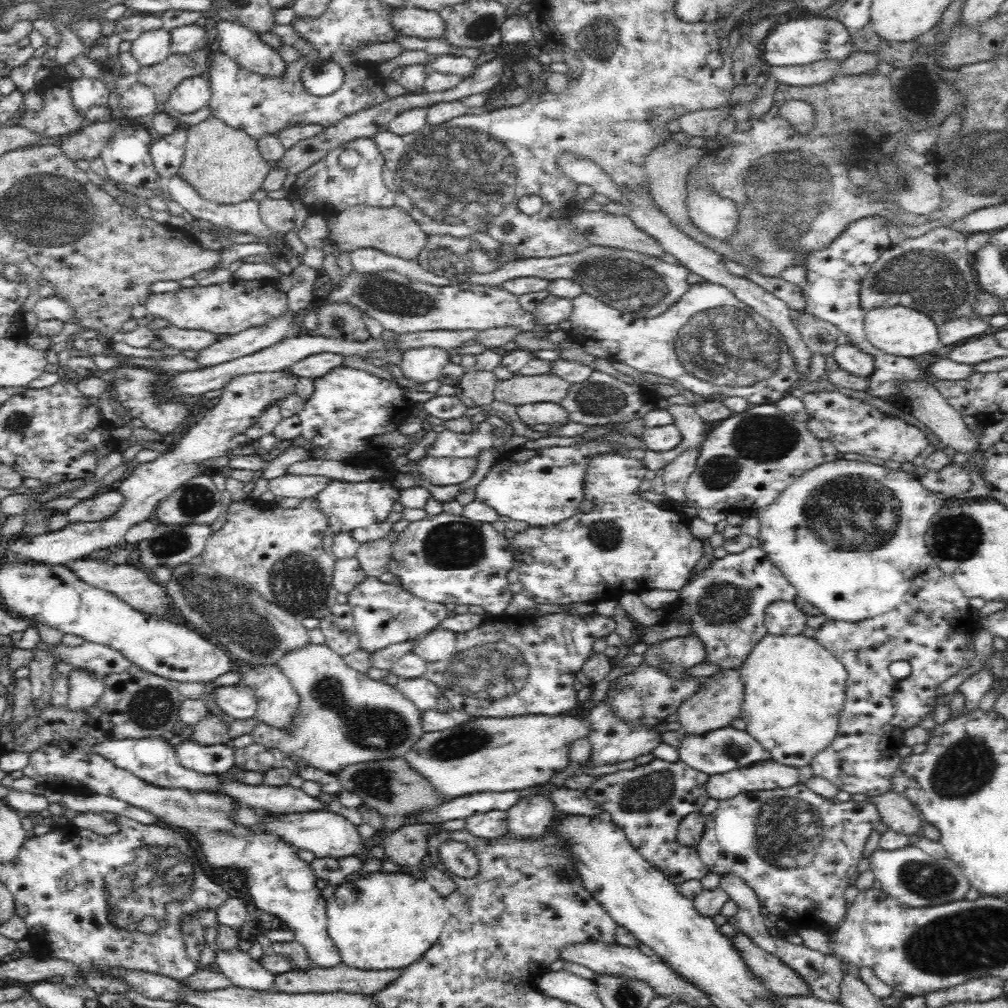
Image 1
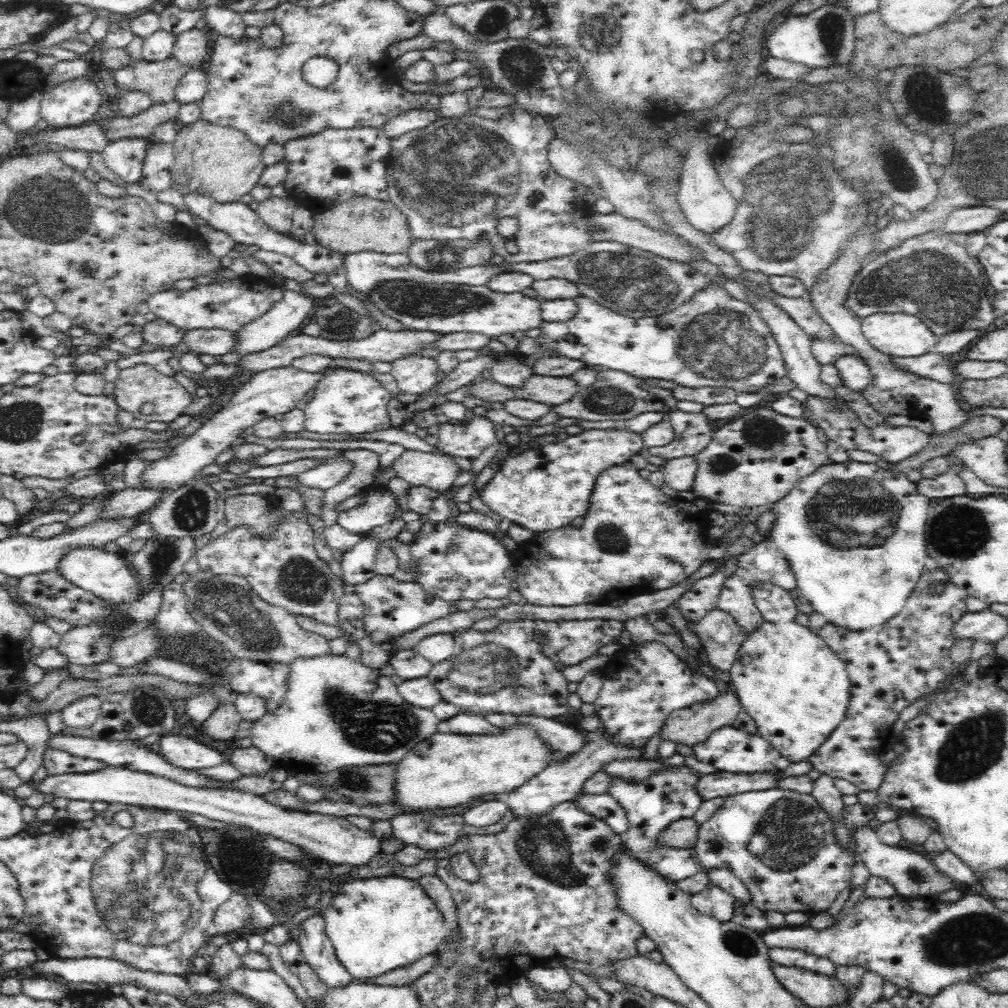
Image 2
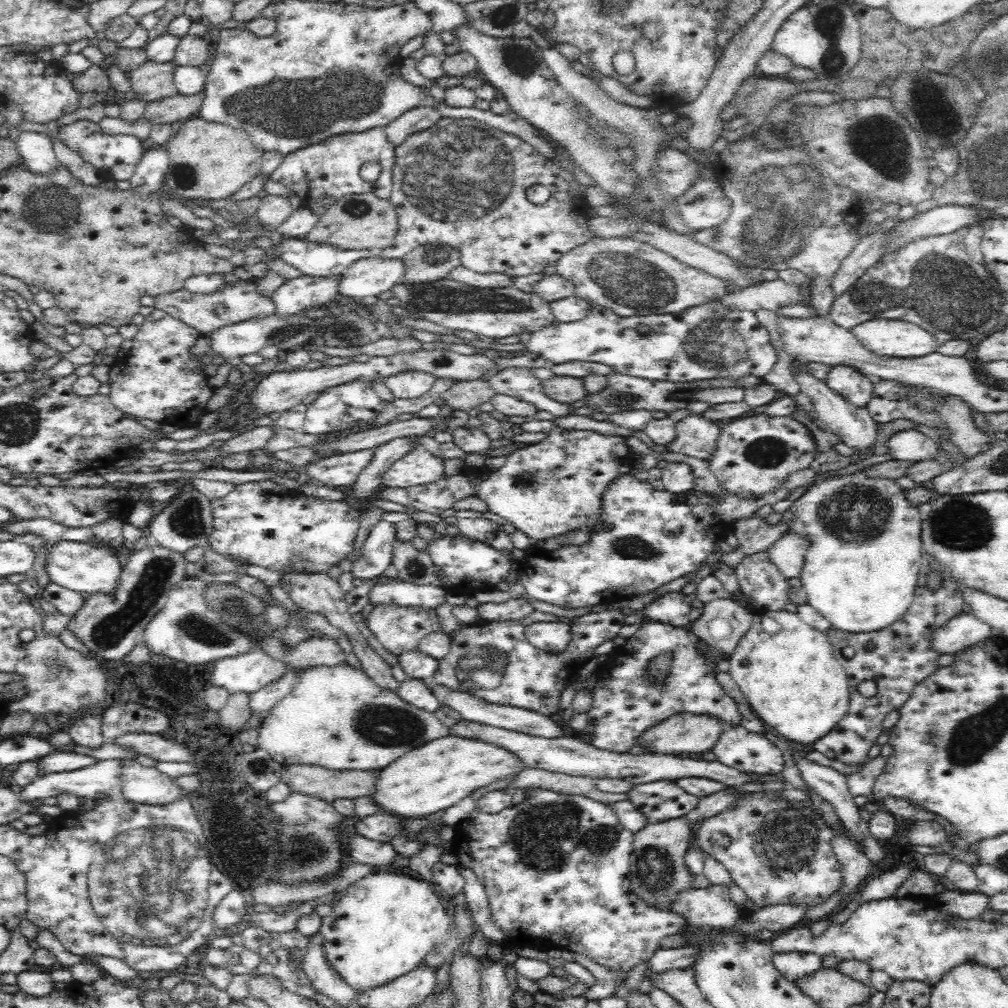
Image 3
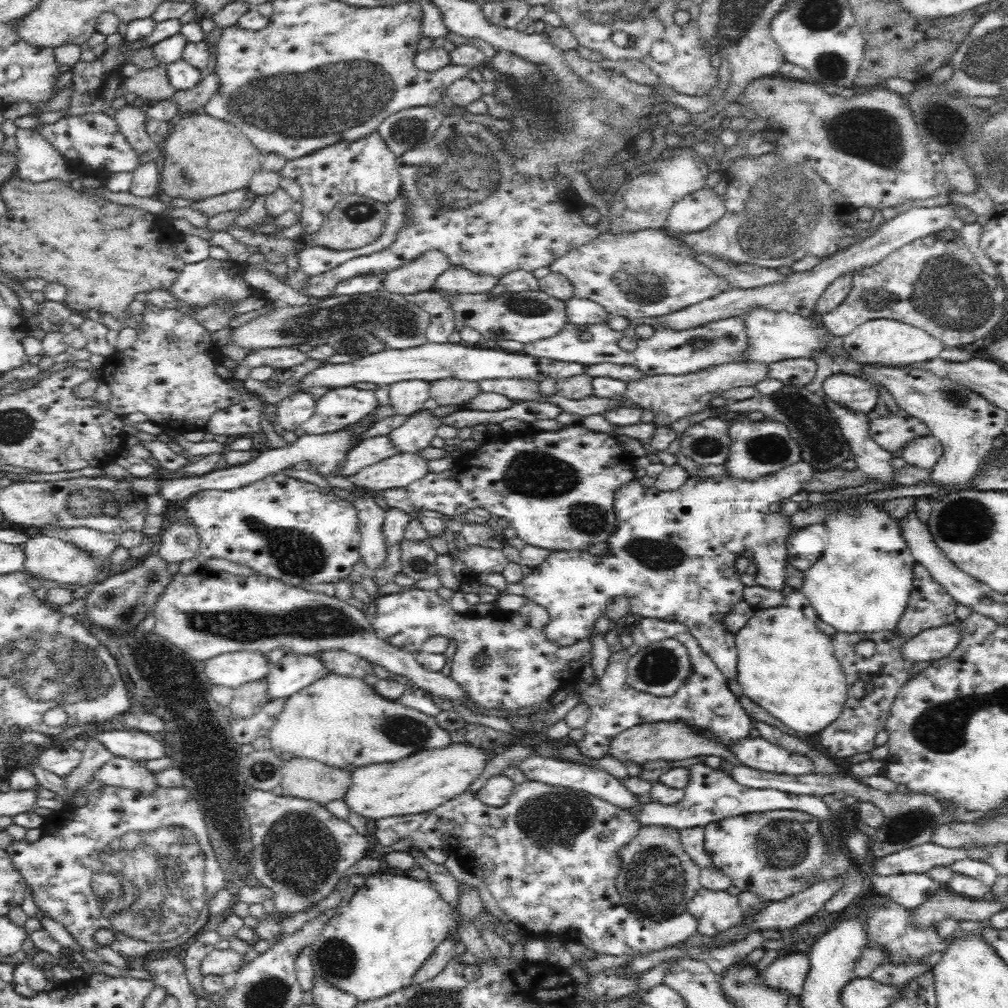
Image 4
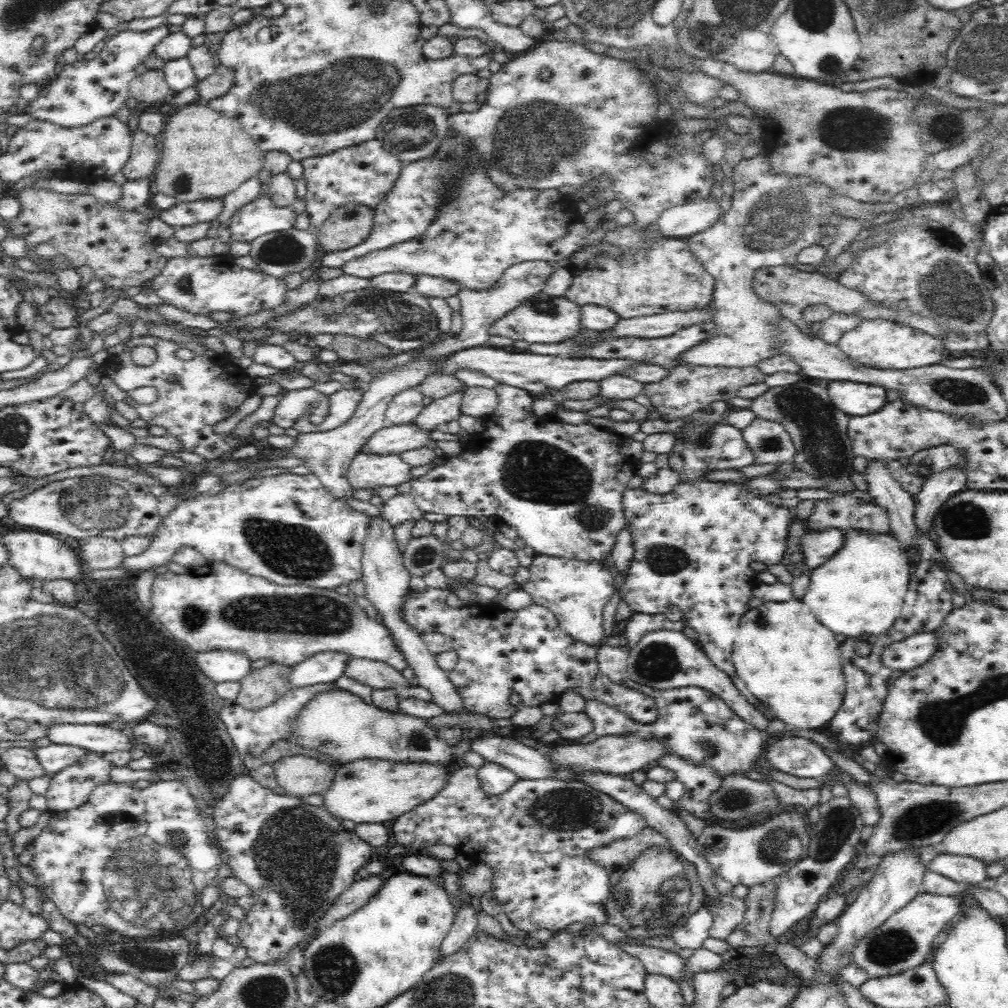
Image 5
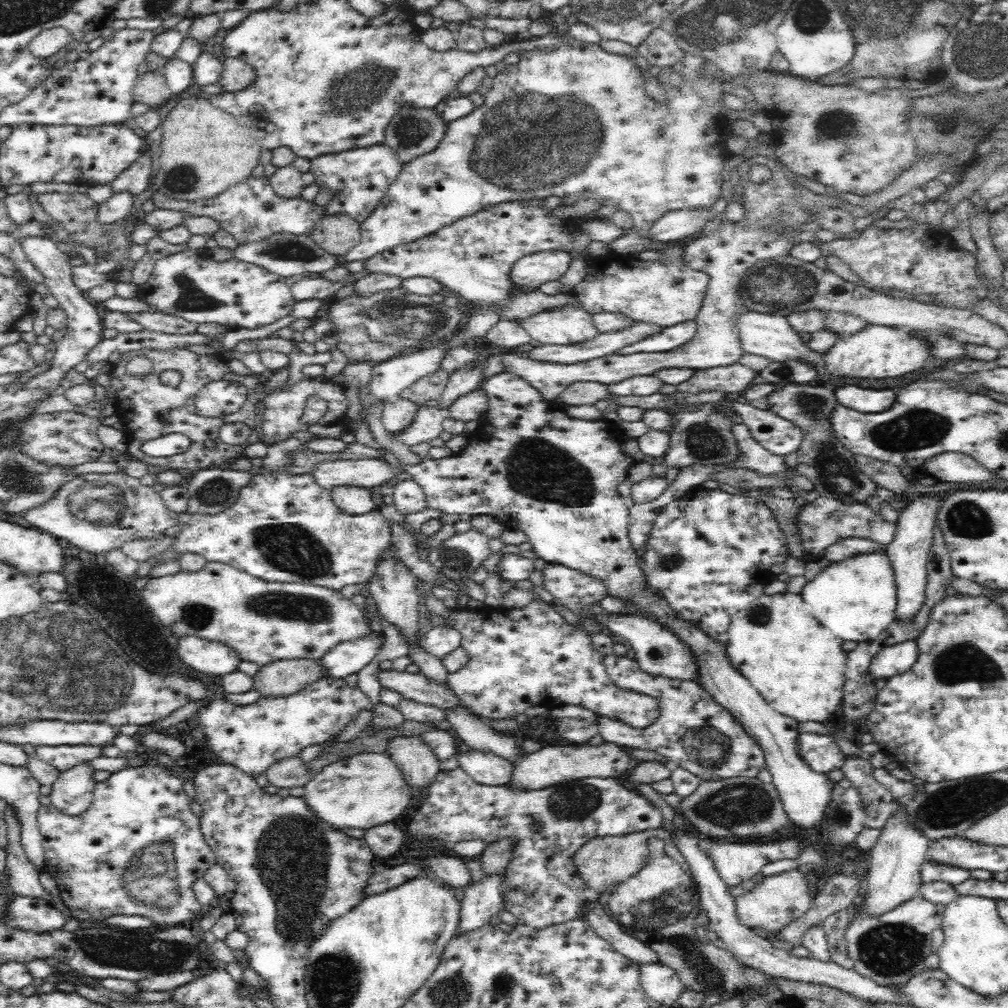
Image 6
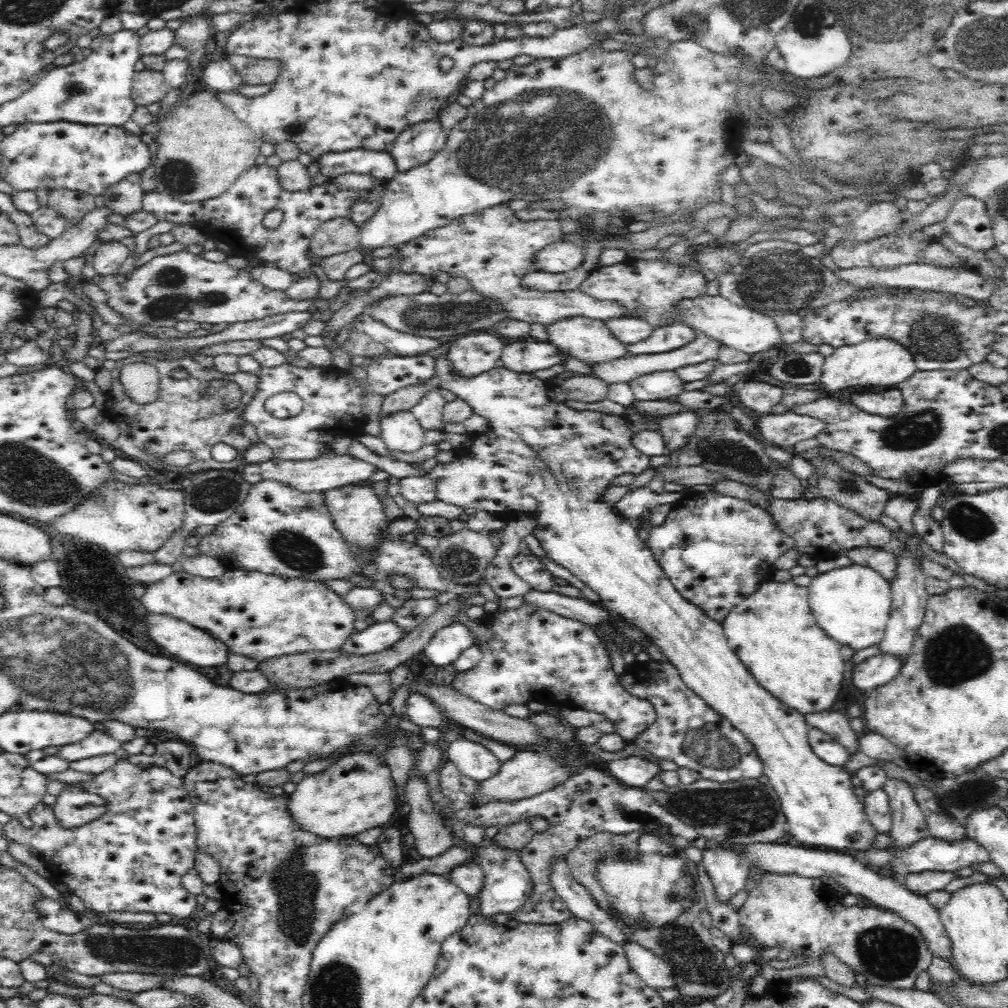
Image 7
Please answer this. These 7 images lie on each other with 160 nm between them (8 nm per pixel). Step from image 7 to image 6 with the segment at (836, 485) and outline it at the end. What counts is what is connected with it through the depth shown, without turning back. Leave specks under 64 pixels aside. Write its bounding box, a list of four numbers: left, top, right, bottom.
[766,383,876,502]

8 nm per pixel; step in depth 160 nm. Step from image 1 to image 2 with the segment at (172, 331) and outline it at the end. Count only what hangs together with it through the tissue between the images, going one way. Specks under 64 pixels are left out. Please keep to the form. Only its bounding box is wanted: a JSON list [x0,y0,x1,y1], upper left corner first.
[182,329,235,356]

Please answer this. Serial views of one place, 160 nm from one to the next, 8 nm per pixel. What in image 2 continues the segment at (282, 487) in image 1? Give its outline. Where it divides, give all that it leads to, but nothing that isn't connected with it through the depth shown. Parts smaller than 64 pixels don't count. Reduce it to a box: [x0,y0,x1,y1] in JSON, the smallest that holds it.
[290,458,352,490]

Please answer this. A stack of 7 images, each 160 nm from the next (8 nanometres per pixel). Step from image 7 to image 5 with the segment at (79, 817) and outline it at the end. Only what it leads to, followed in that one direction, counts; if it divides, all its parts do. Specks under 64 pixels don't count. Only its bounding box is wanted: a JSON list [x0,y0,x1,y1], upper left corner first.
[45,752,111,812]

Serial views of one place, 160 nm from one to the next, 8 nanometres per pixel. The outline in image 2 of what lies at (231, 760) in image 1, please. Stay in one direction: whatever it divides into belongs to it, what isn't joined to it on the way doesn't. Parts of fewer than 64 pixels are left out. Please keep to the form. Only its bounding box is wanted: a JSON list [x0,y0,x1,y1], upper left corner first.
[157,736,226,770]

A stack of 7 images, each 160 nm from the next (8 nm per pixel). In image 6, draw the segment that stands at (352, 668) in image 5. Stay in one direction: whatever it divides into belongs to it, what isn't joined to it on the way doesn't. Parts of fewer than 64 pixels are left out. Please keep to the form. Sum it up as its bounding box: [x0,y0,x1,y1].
[377,665,462,708]

